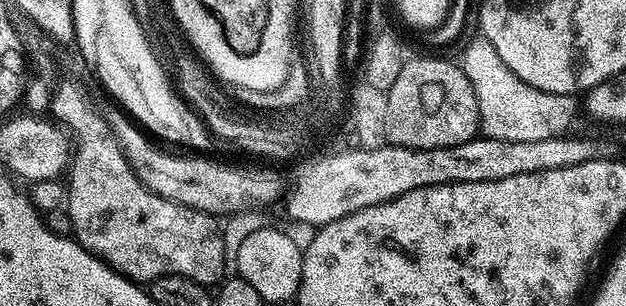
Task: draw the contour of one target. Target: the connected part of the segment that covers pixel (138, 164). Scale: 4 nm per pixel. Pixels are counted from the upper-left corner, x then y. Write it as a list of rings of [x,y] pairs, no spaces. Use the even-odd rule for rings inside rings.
[[[112,106],[109,112],[103,113],[104,121],[112,128],[112,134],[120,143],[124,157],[128,159],[129,166],[142,183],[148,187],[149,192],[158,194],[170,202],[178,202],[182,206],[190,206],[199,212],[207,212],[209,216],[227,218],[236,212],[259,212],[268,210],[268,207],[280,196],[282,181],[274,178],[274,174],[267,167],[264,168],[235,168],[232,164],[219,164],[216,160],[207,160],[204,154],[184,154],[188,156],[171,156],[160,148],[155,148],[153,141],[133,121],[127,112],[119,107]]]

